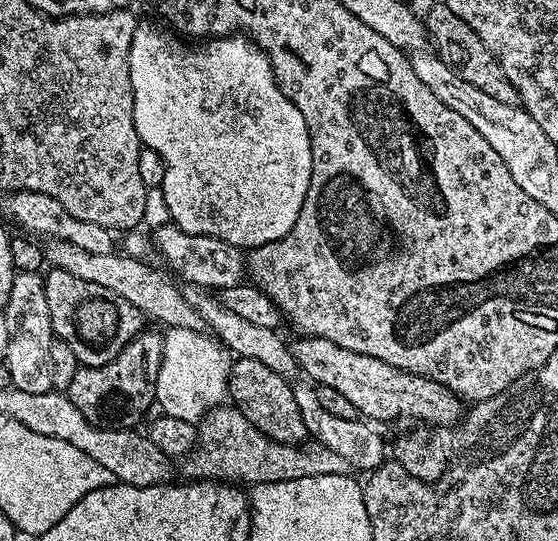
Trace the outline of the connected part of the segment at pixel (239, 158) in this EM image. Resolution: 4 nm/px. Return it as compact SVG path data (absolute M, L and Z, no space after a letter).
M139 22L136 33L132 33L130 76L134 94L136 133L142 140L143 148L155 150L160 155L166 170L161 189L168 205L170 223L178 226L184 233L219 238L241 249L253 249L260 245L268 245L277 239L283 239L292 229L292 225L296 225L296 217L300 217L300 209L304 205L304 197L308 193L308 185L312 177L312 145L304 116L278 88L268 57L247 36L235 33L193 43L183 41L177 34L166 31L161 31L154 23Z

